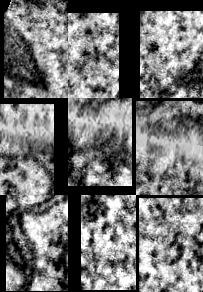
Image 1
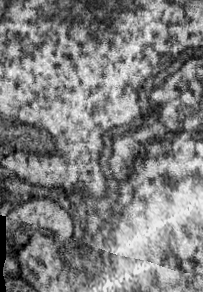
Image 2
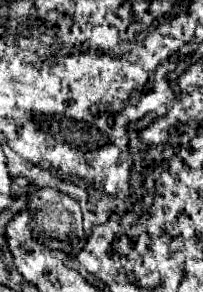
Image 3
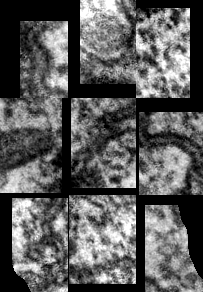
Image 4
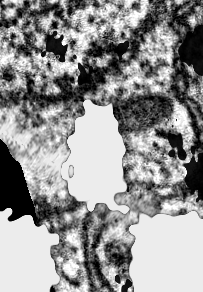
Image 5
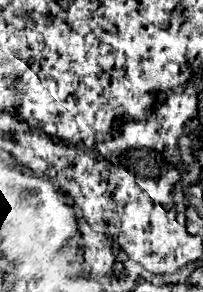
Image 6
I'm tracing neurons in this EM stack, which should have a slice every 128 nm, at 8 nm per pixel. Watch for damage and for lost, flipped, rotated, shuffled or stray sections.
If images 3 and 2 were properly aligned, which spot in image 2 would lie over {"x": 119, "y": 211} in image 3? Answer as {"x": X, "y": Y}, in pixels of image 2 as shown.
{"x": 112, "y": 235}

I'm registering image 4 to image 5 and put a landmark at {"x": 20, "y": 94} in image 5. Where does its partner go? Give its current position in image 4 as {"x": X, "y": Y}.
{"x": 113, "y": 251}

